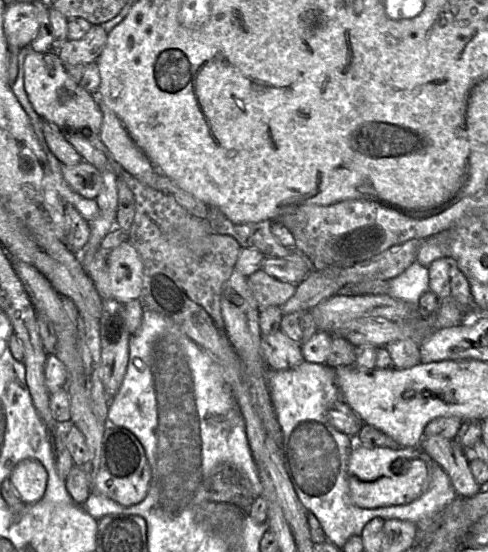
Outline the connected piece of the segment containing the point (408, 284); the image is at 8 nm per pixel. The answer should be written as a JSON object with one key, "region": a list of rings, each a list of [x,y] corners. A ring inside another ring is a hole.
{"region":[[[414,262],[402,274],[389,281],[389,295],[417,307],[421,296],[429,290],[427,269]]]}

